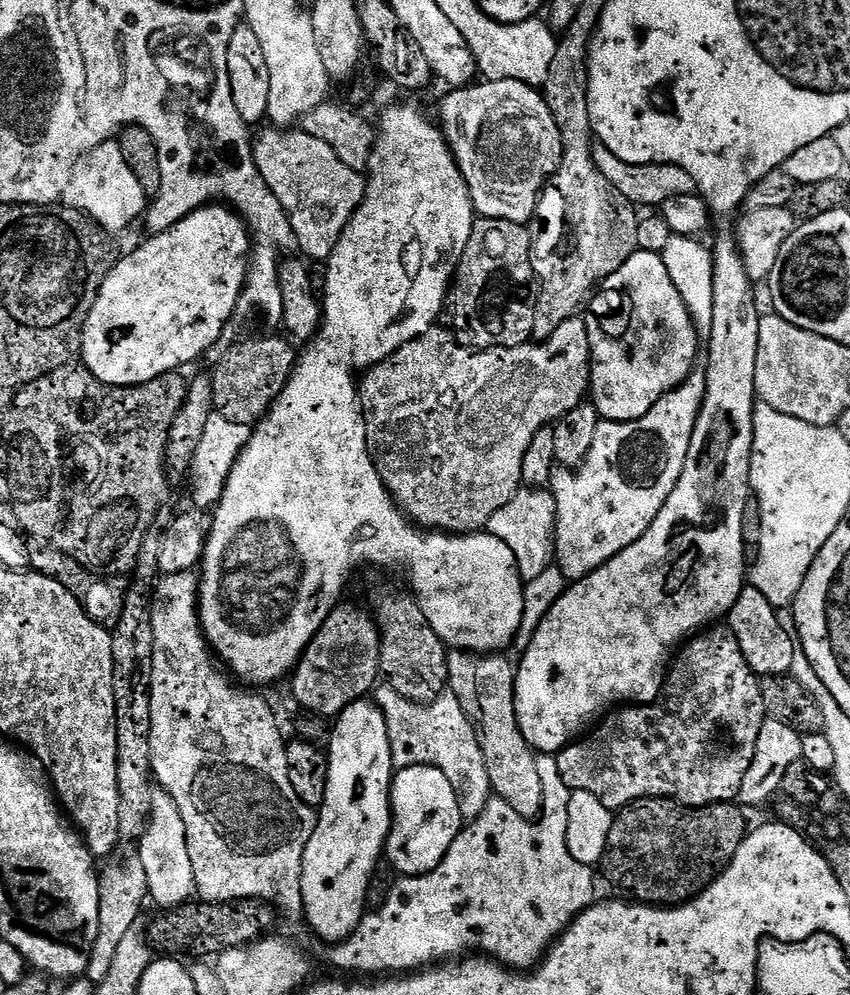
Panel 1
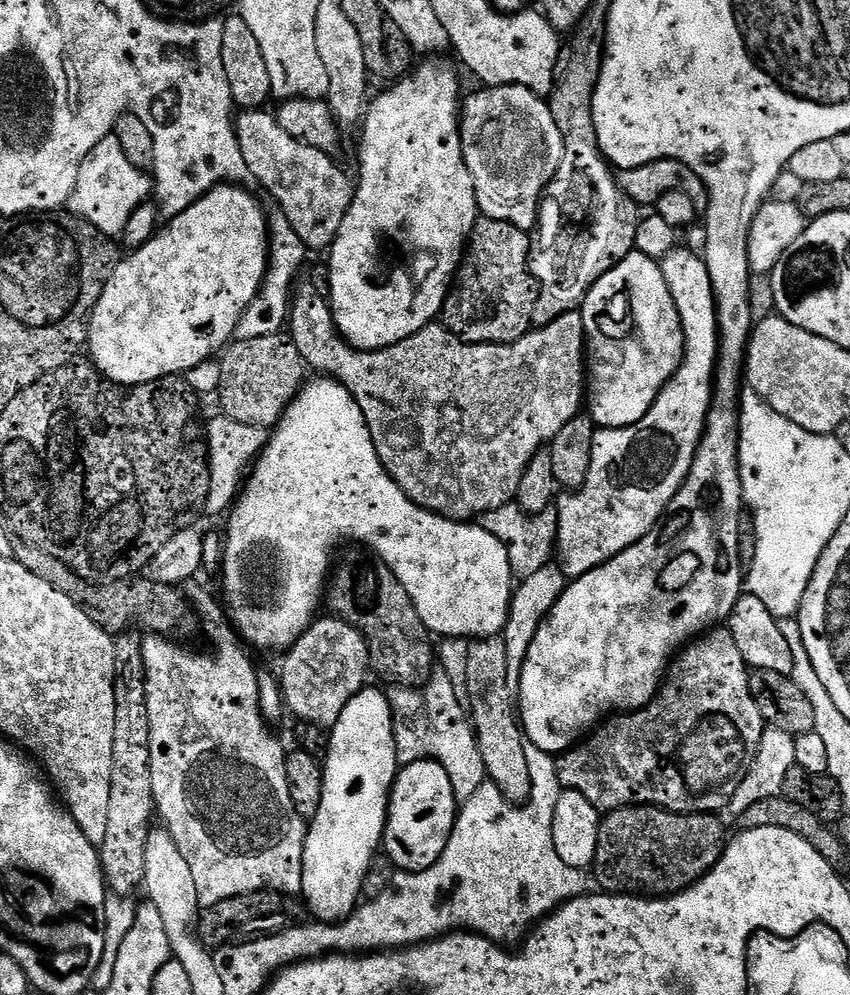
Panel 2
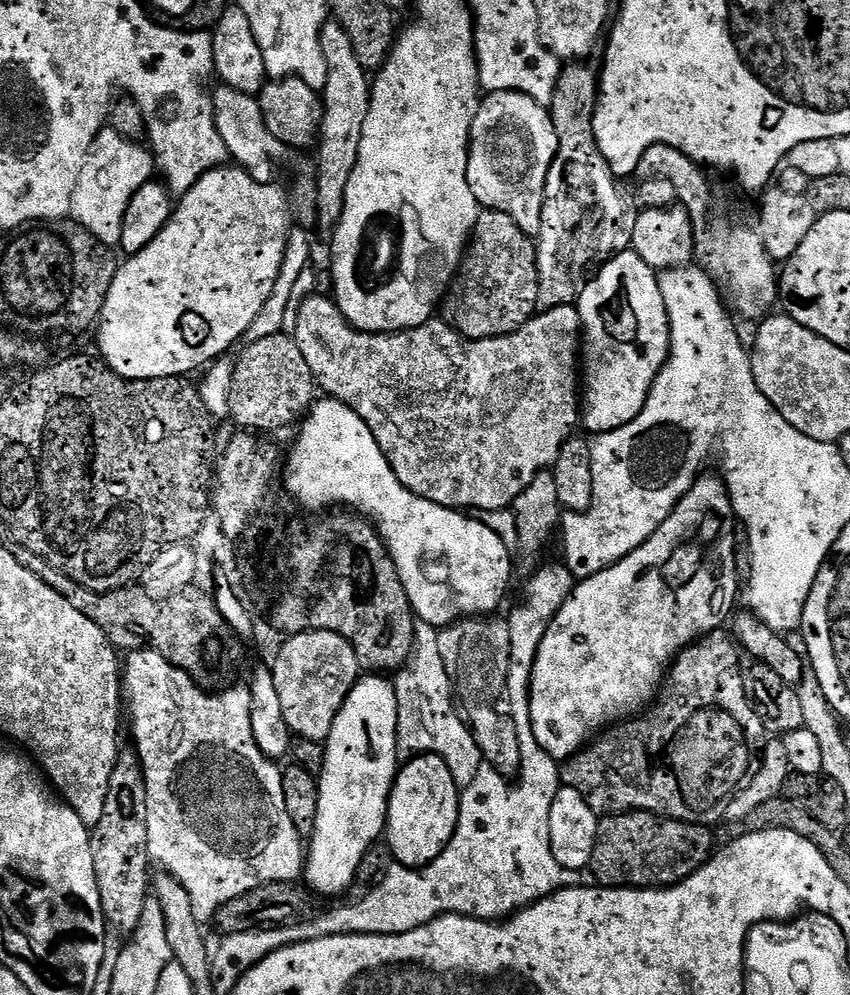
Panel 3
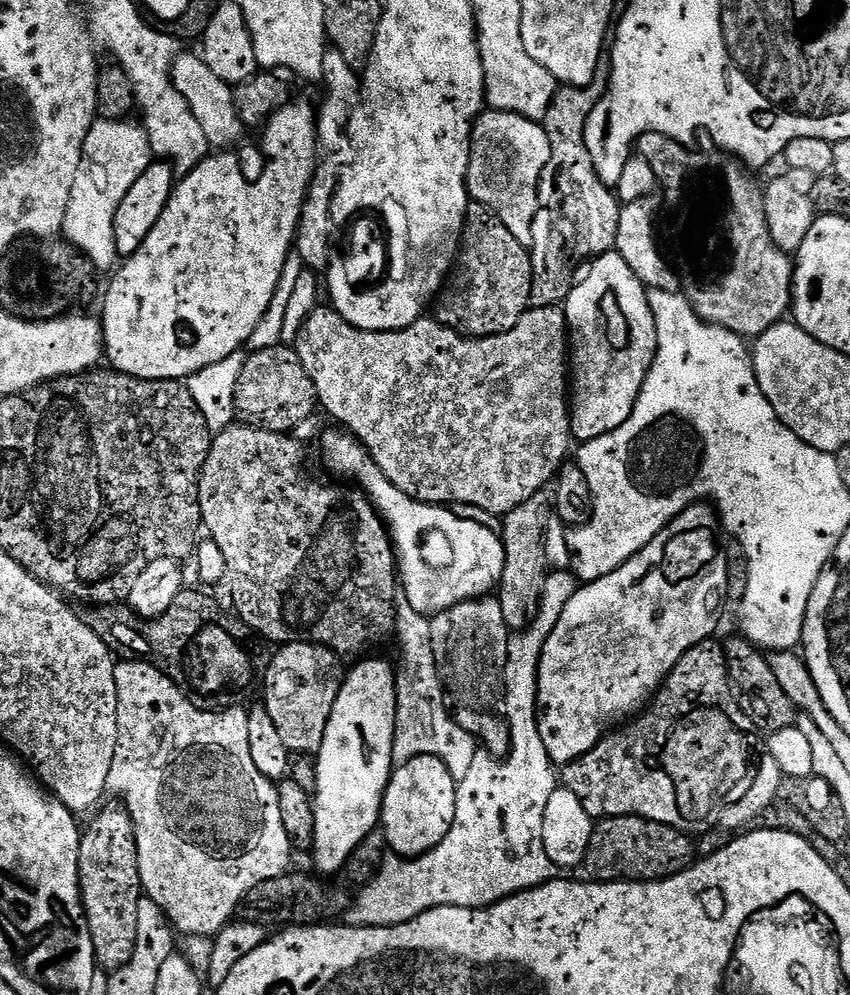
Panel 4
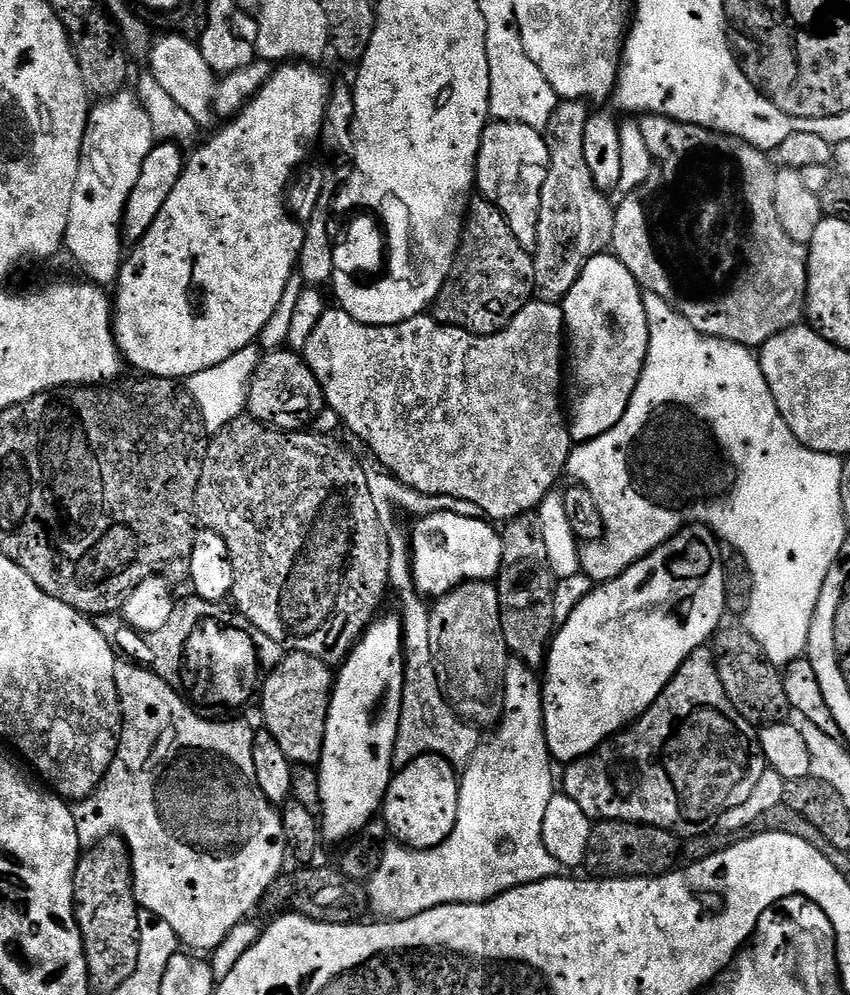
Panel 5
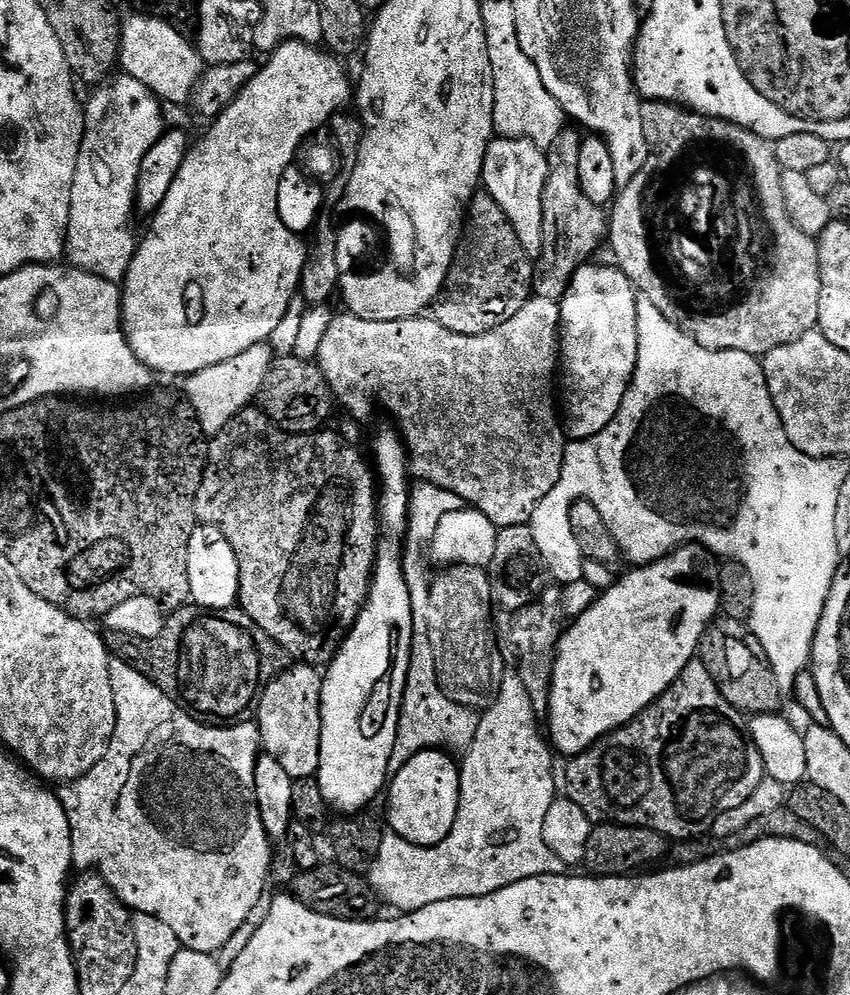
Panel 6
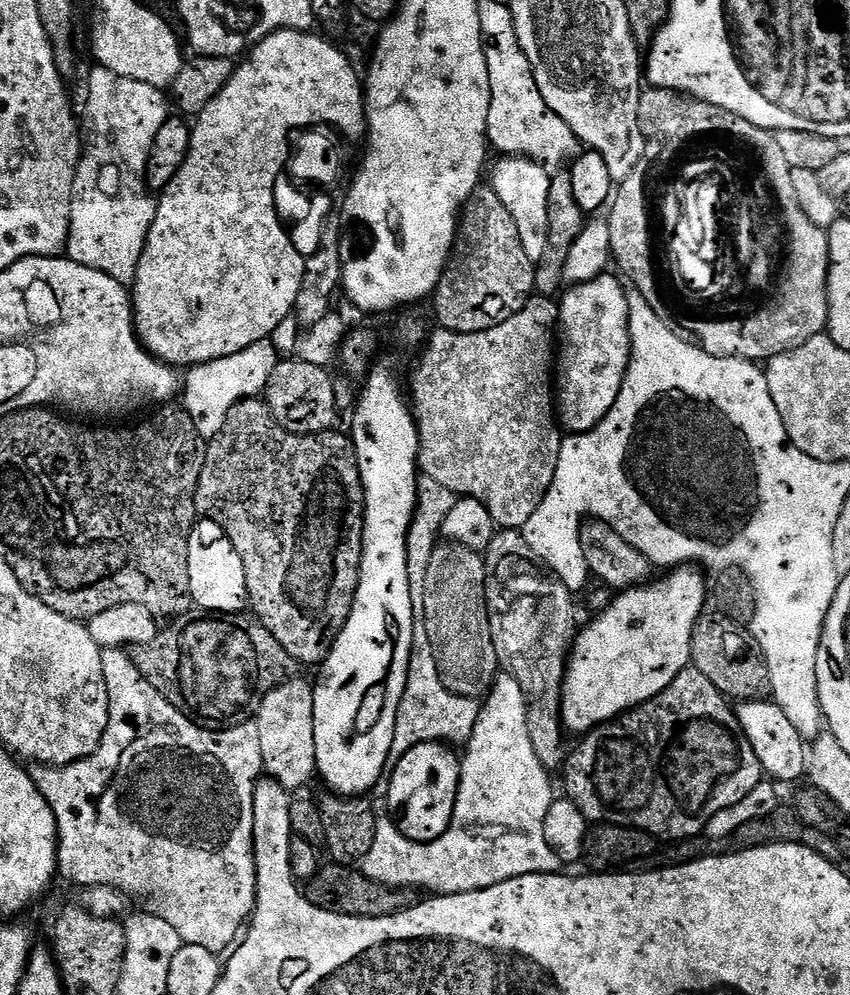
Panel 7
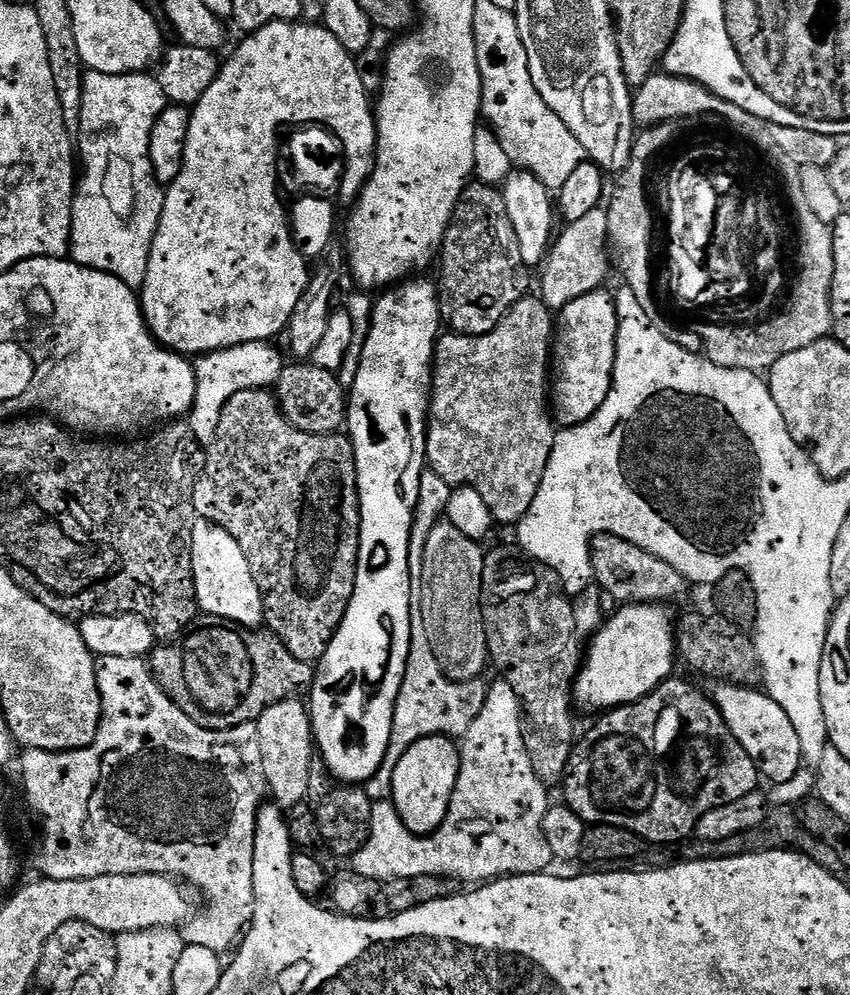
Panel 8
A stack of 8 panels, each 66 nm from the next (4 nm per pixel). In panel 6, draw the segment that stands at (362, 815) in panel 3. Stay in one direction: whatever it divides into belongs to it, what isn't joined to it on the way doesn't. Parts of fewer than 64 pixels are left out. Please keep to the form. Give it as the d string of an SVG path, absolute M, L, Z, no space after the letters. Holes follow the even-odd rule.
M395 431L380 432L372 444L374 472L378 477L378 519L380 539L376 545L376 566L372 573L372 588L356 624L344 637L332 663L327 665L322 679L322 738L320 739L320 770L318 779L324 801L340 814L356 814L376 795L385 791L390 777L390 754L394 750L394 738L398 730L400 707L406 690L406 674L410 670L412 649L412 615L410 614L410 590L406 590L406 578L402 574L402 545L408 530L408 489L410 473L406 445Z

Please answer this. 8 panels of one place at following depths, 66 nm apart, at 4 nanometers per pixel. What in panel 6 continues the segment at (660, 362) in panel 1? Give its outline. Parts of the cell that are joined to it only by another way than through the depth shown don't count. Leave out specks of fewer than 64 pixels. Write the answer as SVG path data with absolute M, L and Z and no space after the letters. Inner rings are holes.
M585 266L576 271L563 300L559 301L563 340L559 359L572 375L572 380L564 384L562 427L572 440L585 440L610 426L610 422L616 417L626 398L638 362L638 314L636 313L638 293L619 268L592 267Z

